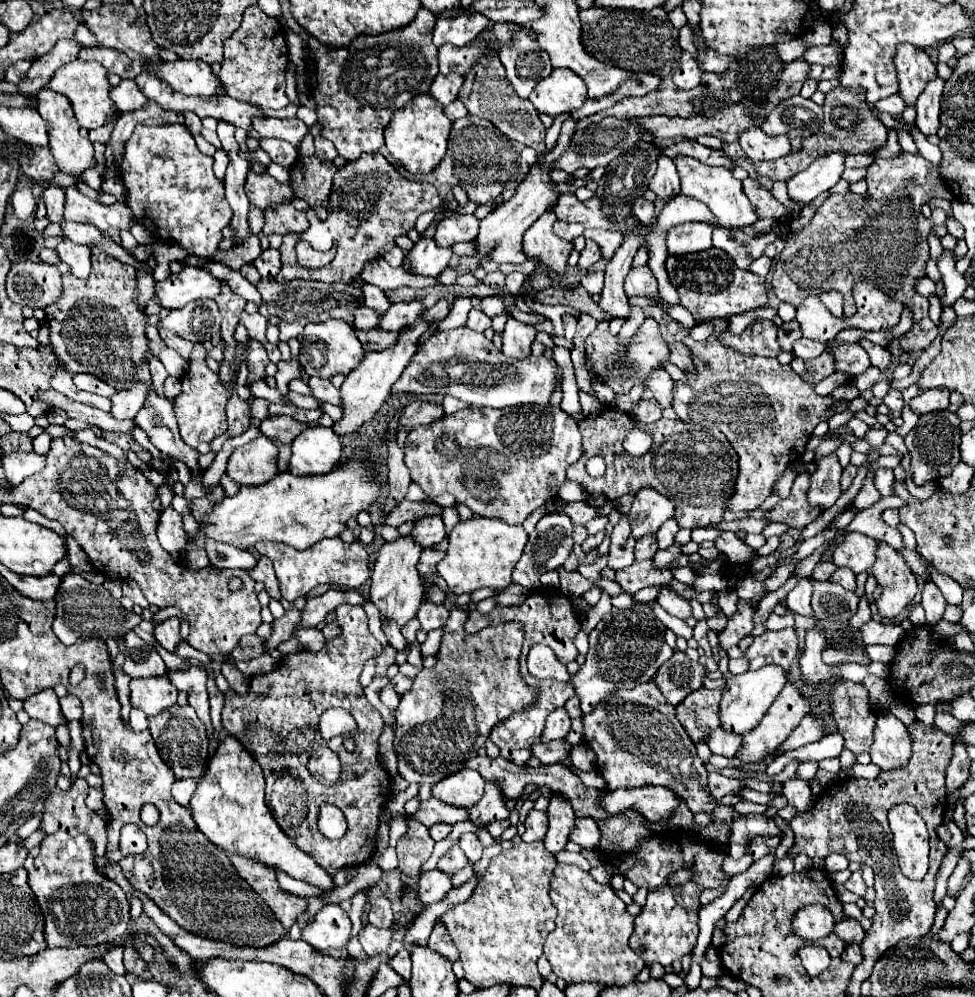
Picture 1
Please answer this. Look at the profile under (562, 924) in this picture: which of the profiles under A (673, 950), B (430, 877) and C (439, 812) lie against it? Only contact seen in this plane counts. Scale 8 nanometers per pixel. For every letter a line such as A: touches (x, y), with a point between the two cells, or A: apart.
A: touches (631, 947)
B: apart
C: apart

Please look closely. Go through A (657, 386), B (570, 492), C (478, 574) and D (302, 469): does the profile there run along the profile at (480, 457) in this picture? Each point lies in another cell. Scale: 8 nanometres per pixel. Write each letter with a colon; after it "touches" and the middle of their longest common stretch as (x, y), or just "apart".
A: apart
B: touches (559, 488)
C: touches (499, 518)
D: apart

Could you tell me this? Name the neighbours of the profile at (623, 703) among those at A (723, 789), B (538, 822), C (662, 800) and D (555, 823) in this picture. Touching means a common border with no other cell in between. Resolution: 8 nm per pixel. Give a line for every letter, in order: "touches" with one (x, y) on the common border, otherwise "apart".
A: touches (706, 787)
B: apart
C: touches (643, 786)
D: apart

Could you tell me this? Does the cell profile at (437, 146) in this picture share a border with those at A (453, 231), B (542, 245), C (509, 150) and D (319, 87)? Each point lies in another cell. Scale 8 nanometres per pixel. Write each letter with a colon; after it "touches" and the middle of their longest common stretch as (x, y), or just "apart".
A: apart
B: apart
C: touches (446, 146)
D: touches (396, 112)

